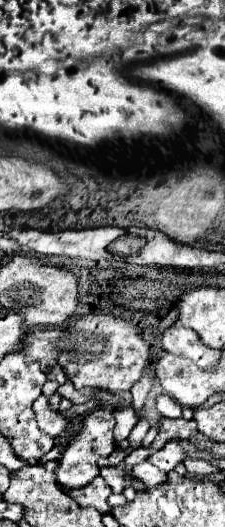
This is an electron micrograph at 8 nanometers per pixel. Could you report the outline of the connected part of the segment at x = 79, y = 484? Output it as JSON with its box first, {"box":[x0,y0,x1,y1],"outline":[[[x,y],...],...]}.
{"box":[57,408,115,488],"outline":[[[97,408],[91,414],[87,414],[81,422],[79,432],[73,436],[73,440],[67,444],[59,468],[57,468],[57,482],[67,488],[83,488],[87,486],[97,474],[99,474],[99,466],[97,466],[97,459],[99,457],[108,457],[113,452],[113,426],[115,426],[115,416],[111,408]]]}

